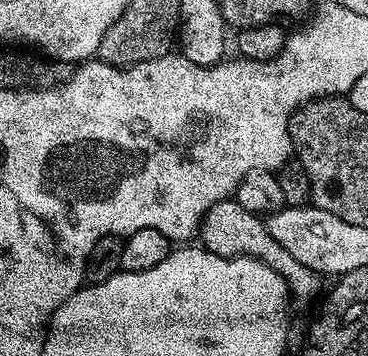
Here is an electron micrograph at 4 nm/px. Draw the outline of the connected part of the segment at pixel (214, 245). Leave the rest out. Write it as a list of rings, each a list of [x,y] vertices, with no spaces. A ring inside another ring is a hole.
[[[233,199],[209,207],[199,225],[197,237],[198,240],[203,240],[200,241],[202,248],[208,249],[213,255],[252,257],[273,267],[273,271],[277,271],[277,275],[285,279],[287,292],[294,300],[296,297],[299,301],[311,301],[319,293],[320,274],[305,267],[305,263],[297,263],[297,259],[293,259],[293,255],[289,255],[289,251],[285,251],[285,247],[281,247],[281,243],[277,243],[273,235],[269,235],[264,218],[260,214],[245,211],[245,207],[241,207],[241,203]]]

